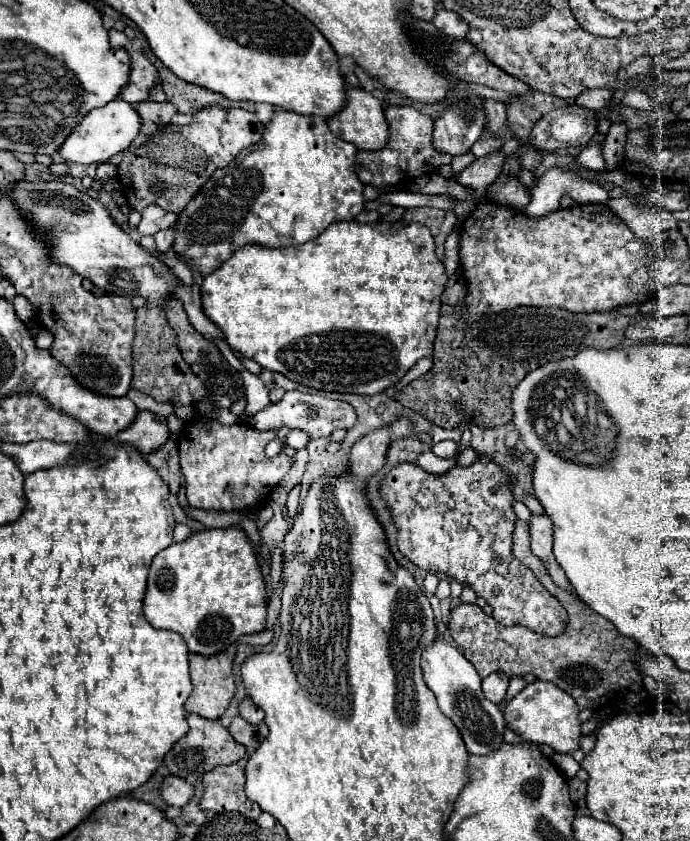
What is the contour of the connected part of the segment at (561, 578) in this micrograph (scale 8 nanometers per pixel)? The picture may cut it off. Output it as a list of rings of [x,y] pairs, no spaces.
[[[533,514],[531,520],[529,520],[529,534],[531,534],[533,554],[543,560],[553,582],[557,586],[565,588],[567,592],[573,592],[565,572],[561,570],[561,566],[557,564],[557,560],[553,556],[553,524],[551,524],[551,520],[545,514]]]

